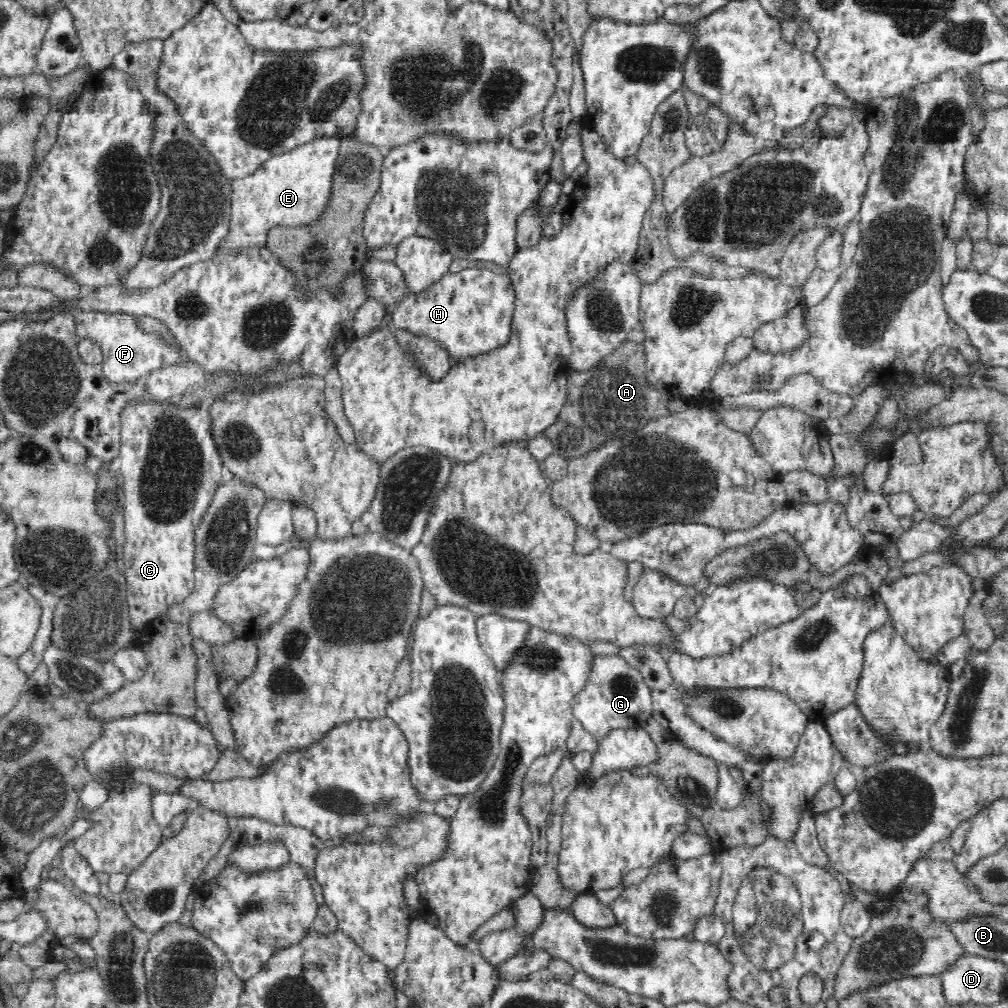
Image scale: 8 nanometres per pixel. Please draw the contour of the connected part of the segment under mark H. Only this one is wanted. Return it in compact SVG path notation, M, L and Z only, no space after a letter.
M466 268L460 272L444 274L438 282L432 284L428 290L420 294L406 294L390 310L386 326L393 331L409 332L414 337L428 338L438 343L445 352L452 365L464 363L464 360L490 354L508 345L512 332L511 322L515 312L515 292L509 283L508 275L504 271L494 272L487 269Z

